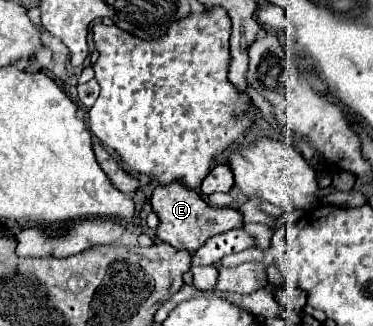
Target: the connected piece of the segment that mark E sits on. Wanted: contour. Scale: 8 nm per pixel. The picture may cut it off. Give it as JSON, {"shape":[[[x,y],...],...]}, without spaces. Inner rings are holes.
{"shape":[[[183,184],[157,186],[151,196],[151,206],[153,206],[153,212],[161,218],[161,224],[157,228],[157,236],[177,250],[195,252],[211,236],[217,236],[217,234],[223,234],[223,232],[243,226],[243,214],[239,210],[235,210],[231,206],[225,206],[225,208],[209,206],[195,190],[185,188]]]}

